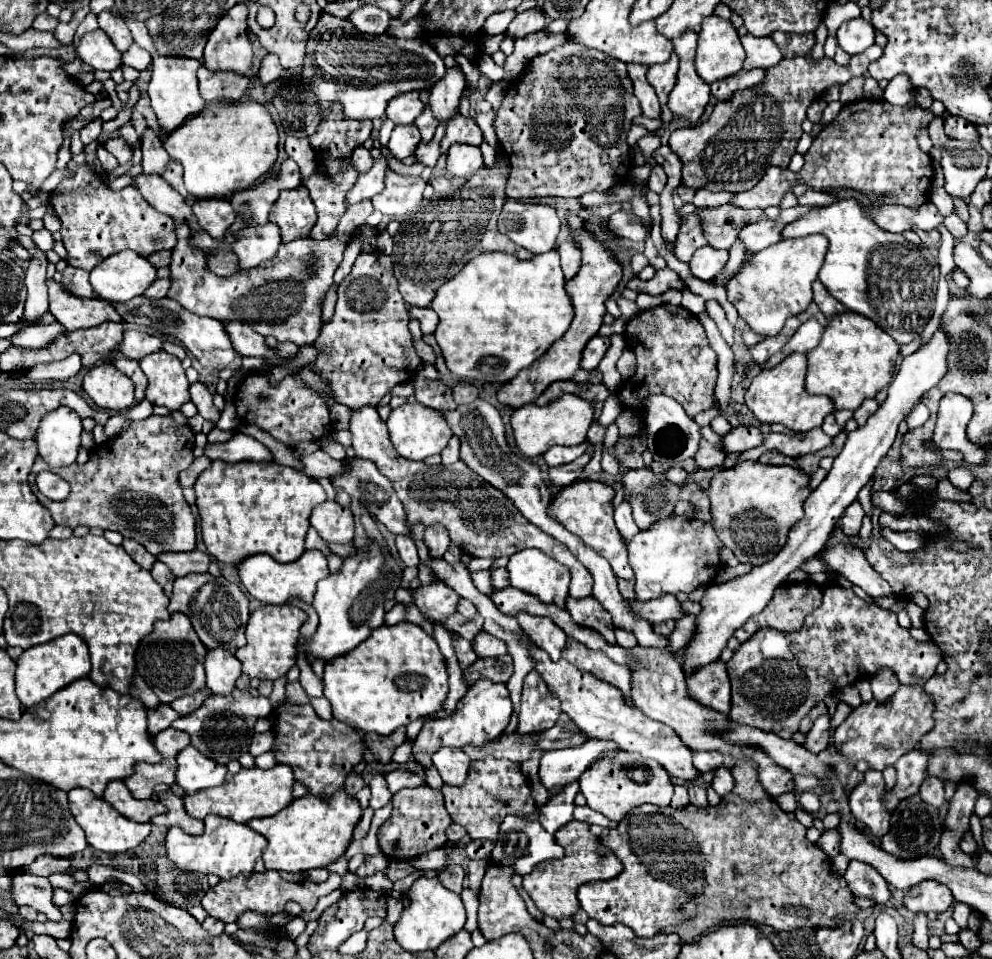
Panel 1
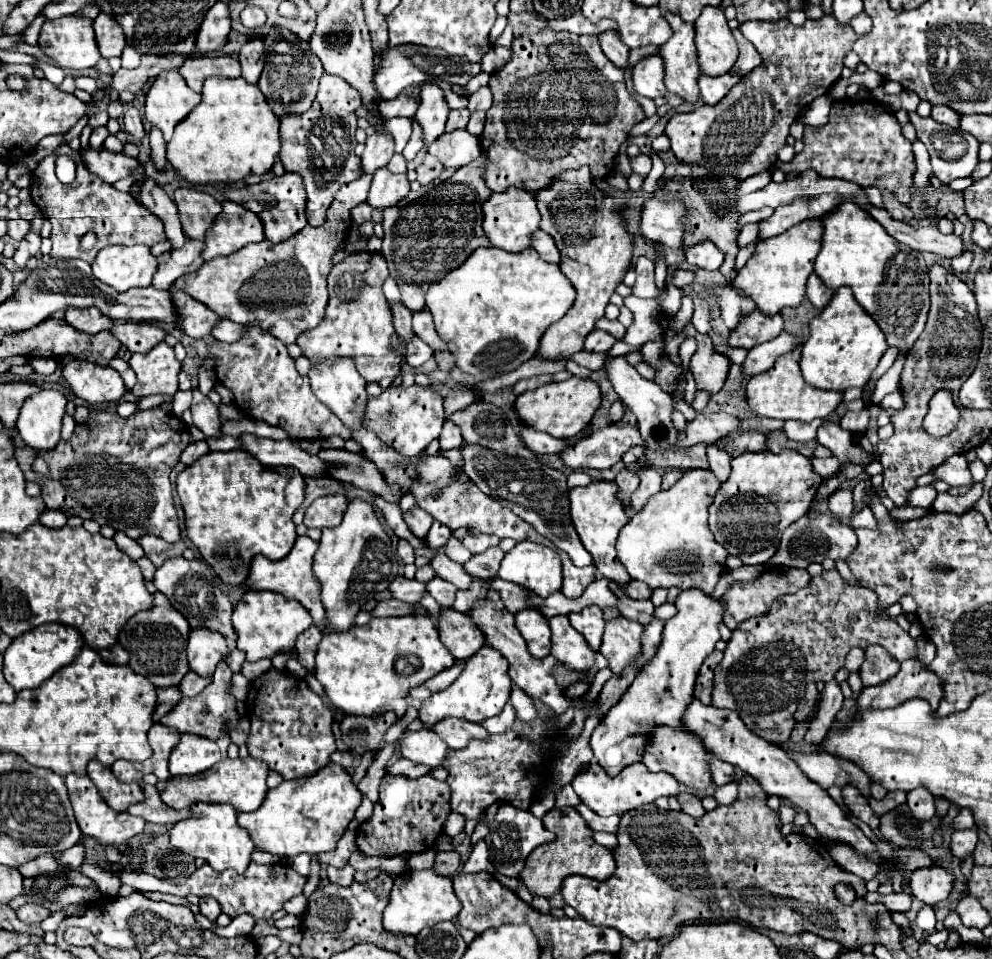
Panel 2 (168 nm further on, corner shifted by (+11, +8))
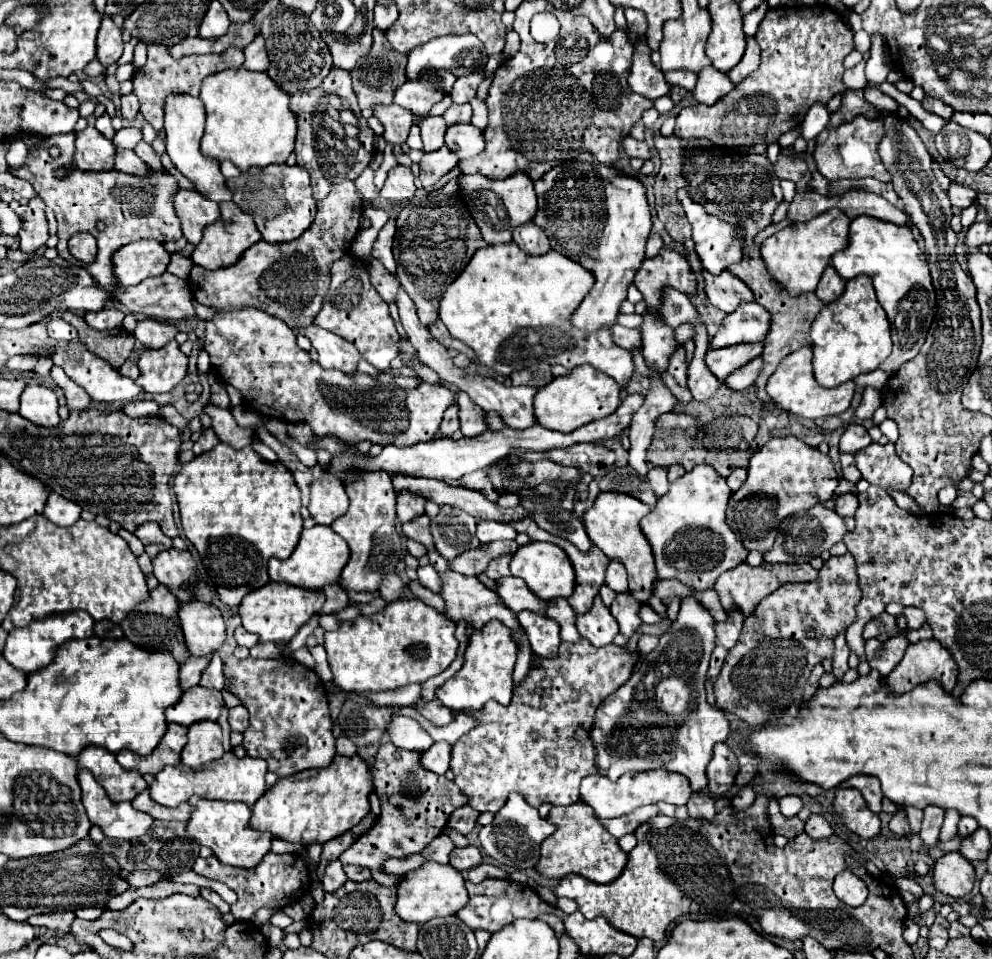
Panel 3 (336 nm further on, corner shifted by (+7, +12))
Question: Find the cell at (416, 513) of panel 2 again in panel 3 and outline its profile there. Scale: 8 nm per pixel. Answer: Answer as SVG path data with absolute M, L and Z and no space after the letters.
M399 493L399 521L409 521L417 515L425 513L425 499L415 493Z

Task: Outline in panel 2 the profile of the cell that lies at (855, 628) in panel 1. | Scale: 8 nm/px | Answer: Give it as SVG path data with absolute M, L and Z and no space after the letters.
M837 569L823 571L819 577L811 579L807 589L801 589L793 595L785 595L779 597L779 601L774 601L769 615L751 617L733 631L733 637L725 649L725 657L715 669L711 705L737 711L743 723L755 735L763 737L769 743L781 745L789 741L789 735L795 727L793 713L805 695L805 685L809 681L831 681L835 673L845 665L845 657L851 651L851 643L859 649L867 649L869 645L881 645L889 651L889 655L895 661L901 663L907 659L917 659L915 639L887 615L887 609L879 609L875 591L865 587L849 587Z

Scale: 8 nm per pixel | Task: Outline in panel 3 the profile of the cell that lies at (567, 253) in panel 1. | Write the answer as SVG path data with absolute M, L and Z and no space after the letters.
M525 223L525 225L519 225L513 233L513 241L529 255L543 255L547 253L551 247L549 247L549 241L545 237L545 233L535 227L533 223Z

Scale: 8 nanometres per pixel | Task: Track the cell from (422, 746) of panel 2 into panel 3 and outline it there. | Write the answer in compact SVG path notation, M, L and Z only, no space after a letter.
M393 715L391 725L387 727L389 741L401 749L411 749L411 751L427 751L433 745L433 739L429 733L419 725L417 719L405 717L405 715Z

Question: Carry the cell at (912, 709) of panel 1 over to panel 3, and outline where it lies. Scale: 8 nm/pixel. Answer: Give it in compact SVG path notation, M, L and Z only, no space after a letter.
M929 639L909 645L905 657L885 681L895 693L911 691L915 685L929 679L939 679L947 691L953 691L957 685L957 675L959 671L951 653L947 653L939 641Z

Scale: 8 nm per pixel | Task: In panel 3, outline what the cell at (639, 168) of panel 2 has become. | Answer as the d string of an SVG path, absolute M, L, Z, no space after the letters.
M631 135L623 137L621 149L623 149L629 157L639 157L639 159L645 159L645 161L649 159L649 147L647 147L647 143L645 143L645 141L637 141L637 139L633 139Z

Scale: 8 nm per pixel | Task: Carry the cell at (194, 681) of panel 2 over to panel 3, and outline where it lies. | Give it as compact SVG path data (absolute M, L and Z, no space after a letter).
M213 653L213 659L209 663L209 669L203 671L201 675L201 683L203 687L213 687L217 691L223 689L223 665L221 665L221 657L217 653Z

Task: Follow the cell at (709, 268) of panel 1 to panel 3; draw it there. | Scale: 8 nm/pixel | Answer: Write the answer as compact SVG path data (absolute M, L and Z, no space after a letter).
M679 189L677 191L677 197L679 197L679 203L685 211L685 215L693 227L693 241L695 241L695 251L699 253L701 261L703 261L703 267L711 273L711 275L719 275L723 273L729 265L733 263L739 263L741 261L741 253L743 253L743 239L735 237L735 227L733 225L727 225L725 221L719 221L719 217L707 213L707 209L703 209L703 205L691 201L689 193L685 189Z

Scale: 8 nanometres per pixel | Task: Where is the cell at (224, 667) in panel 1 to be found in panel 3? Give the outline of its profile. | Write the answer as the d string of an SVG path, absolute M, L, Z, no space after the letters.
M191 601L191 605L181 605L179 607L179 623L185 635L185 645L189 649L191 655L209 655L213 651L217 651L223 641L225 641L225 623L221 617L221 611L215 605L207 605L207 603L197 603Z

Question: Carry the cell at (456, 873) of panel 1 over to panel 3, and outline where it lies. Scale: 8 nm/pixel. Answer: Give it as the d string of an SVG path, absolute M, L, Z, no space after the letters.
M473 845L469 847L463 847L463 849L453 849L451 853L451 865L457 869L457 871L467 871L471 867L477 867L481 865L481 851Z

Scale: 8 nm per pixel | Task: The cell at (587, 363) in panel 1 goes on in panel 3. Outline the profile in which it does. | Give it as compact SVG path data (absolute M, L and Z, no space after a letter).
M615 323L615 325L611 327L611 331L613 331L613 339L615 339L615 343L617 343L619 347L629 349L631 353L633 353L633 351L641 351L643 341L641 341L641 333L639 333L637 329L627 329L627 327L621 327L621 325Z

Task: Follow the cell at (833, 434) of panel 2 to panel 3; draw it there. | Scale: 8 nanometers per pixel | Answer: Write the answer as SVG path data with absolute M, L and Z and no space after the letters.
M871 443L869 447L855 453L855 461L863 479L889 493L905 493L911 485L911 467L899 459L893 443Z

